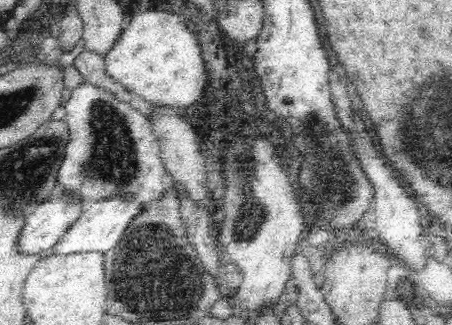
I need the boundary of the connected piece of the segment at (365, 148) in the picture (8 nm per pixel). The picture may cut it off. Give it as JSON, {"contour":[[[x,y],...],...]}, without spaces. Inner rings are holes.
{"contour":[[[333,103],[332,111],[336,113],[336,119],[340,123],[340,129],[346,132],[346,137],[350,139],[350,150],[358,161],[359,167],[363,170],[364,176],[373,186],[374,197],[373,204],[375,210],[375,226],[372,235],[380,243],[380,246],[391,256],[396,257],[400,262],[404,262],[406,268],[417,271],[424,268],[430,258],[426,258],[424,252],[428,252],[426,241],[420,242],[420,214],[414,206],[414,200],[410,200],[408,192],[406,192],[402,181],[392,176],[388,162],[376,152],[376,148],[372,145],[372,138],[360,118],[360,114],[356,112],[357,105],[349,110],[341,108],[338,103]]]}

